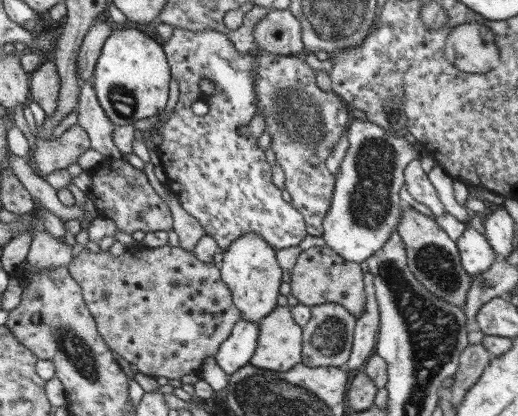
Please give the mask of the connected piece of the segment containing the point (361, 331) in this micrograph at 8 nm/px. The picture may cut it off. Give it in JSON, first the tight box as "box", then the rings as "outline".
{"box":[347,271,380,369],"outline":[[[370,271],[363,275],[366,303],[364,311],[357,319],[355,325],[353,346],[347,361],[349,369],[358,369],[360,365],[364,365],[367,359],[370,358],[372,351],[374,351],[379,328],[380,316],[375,294],[376,289],[373,283],[374,276],[370,274]]]}

